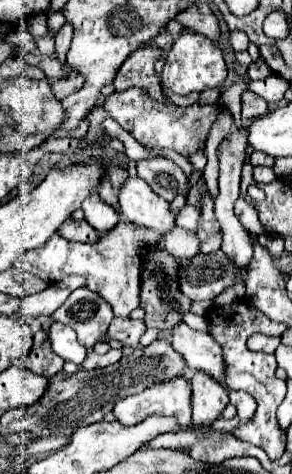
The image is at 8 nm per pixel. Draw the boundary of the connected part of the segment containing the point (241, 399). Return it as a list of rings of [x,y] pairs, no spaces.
[[[230,390],[230,404],[236,404],[238,414],[232,420],[216,420],[208,428],[232,430],[232,428],[248,424],[254,418],[254,414],[256,414],[256,400],[248,392],[244,392],[244,390]]]

